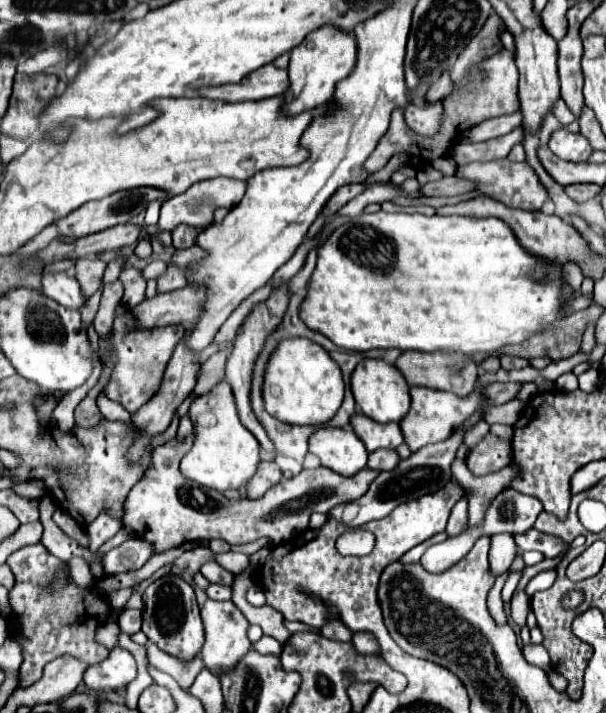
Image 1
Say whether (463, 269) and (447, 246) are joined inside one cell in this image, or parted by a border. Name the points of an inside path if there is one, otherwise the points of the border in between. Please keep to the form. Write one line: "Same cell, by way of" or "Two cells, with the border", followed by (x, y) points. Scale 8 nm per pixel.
Same cell, by way of (457, 256)

